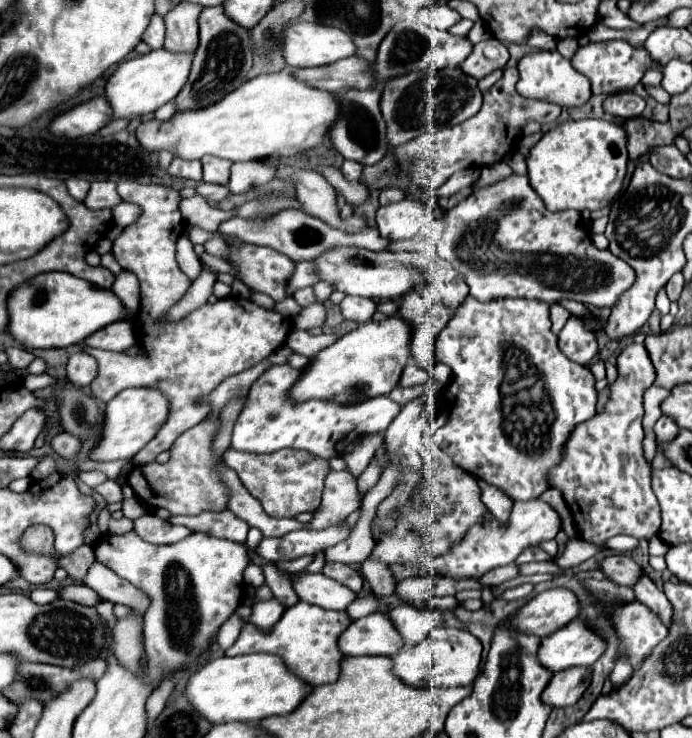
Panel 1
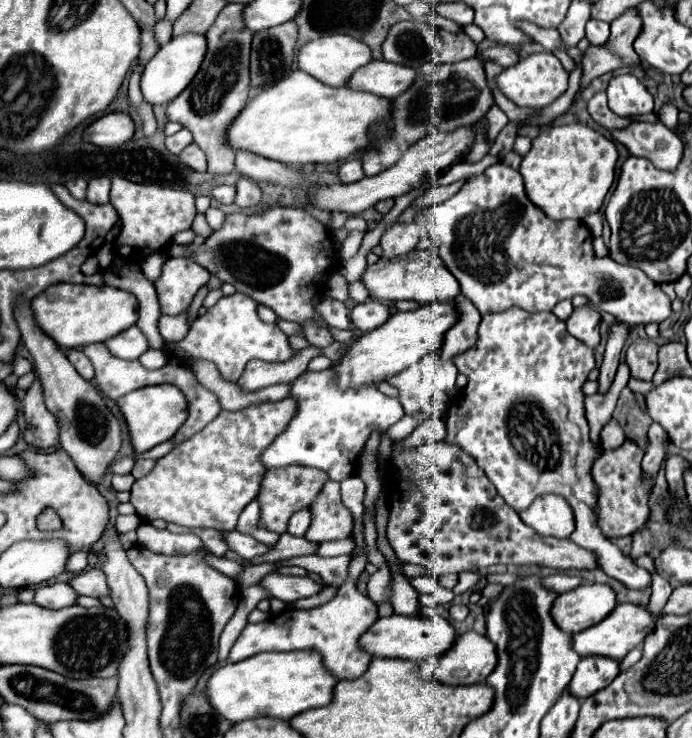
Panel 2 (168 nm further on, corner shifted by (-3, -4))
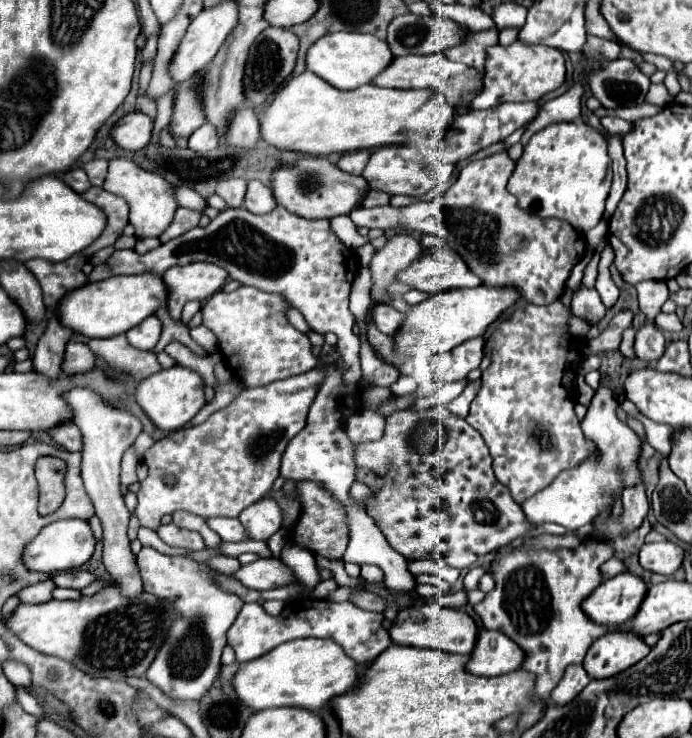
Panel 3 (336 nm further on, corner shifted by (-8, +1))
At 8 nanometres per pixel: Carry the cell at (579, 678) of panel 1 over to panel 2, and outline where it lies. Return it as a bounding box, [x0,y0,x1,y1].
[568,657,618,699]

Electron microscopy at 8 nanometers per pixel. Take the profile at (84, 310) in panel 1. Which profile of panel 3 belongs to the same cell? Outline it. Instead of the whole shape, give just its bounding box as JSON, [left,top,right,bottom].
[59,274,167,338]

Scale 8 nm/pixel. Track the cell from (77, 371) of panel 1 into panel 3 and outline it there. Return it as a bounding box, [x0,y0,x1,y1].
[61,342,95,374]

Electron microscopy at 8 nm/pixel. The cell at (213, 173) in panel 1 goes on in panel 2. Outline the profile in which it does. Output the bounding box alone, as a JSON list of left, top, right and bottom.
[168,3,252,175]

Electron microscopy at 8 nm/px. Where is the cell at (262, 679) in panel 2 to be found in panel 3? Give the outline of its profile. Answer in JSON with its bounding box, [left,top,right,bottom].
[233,638,357,712]

